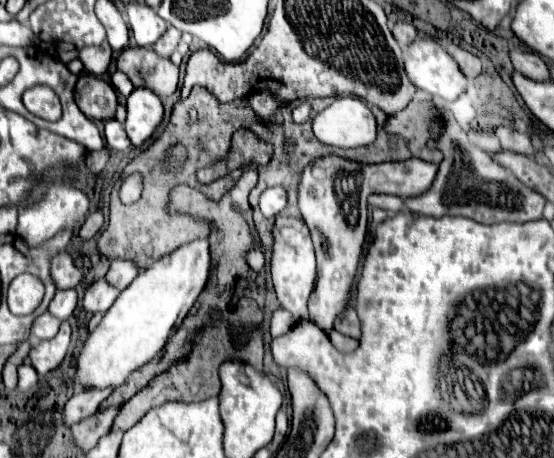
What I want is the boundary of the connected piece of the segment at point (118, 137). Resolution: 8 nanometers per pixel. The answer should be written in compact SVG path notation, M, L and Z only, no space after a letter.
M108 120L104 126L104 138L106 138L106 146L110 150L120 150L120 152L128 152L132 150L132 142L126 136L124 126L118 120Z

